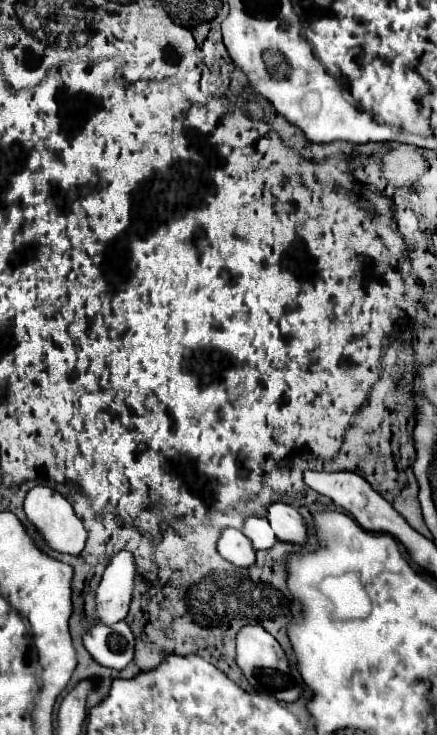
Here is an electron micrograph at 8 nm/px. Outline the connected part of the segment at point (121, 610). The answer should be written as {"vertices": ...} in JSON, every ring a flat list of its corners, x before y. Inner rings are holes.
{"vertices":[[126,550,118,552,96,590,96,606,98,618,102,624,116,624,126,618,128,606,132,602,134,590,134,576,136,576,136,562,134,556]]}

